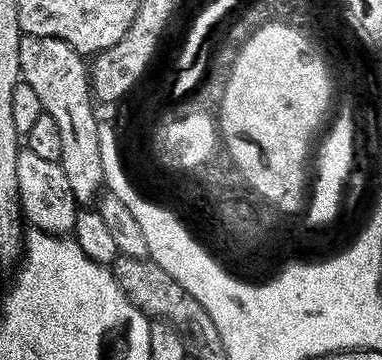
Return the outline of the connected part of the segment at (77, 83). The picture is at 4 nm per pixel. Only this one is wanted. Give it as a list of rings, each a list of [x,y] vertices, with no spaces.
[[[24,36],[21,42],[22,83],[33,86],[41,98],[43,111],[61,130],[61,158],[65,179],[73,189],[73,198],[81,206],[91,206],[104,195],[107,179],[101,162],[100,117],[95,117],[96,101],[91,90],[89,64],[73,46],[57,38]]]

